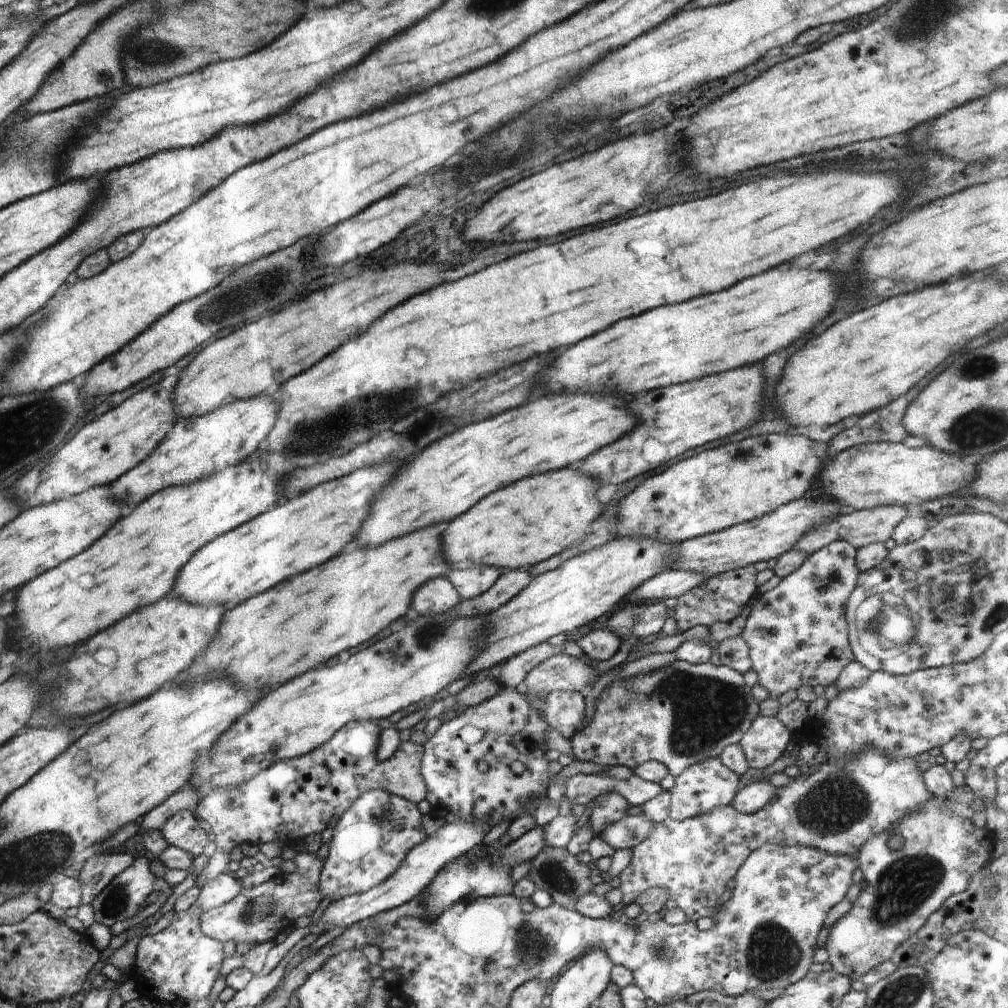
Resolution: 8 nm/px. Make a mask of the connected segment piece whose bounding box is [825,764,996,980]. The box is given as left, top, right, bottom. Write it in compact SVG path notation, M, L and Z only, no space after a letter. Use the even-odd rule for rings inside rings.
M935 765L927 771L923 772L923 779L927 789L930 789L930 792L933 794L933 798L925 804L925 806L920 811L915 811L910 815L906 815L892 830L884 831L880 834L874 835L870 840L867 840L862 848L858 851L856 856L857 866L862 870L864 878L862 881L862 887L858 898L852 903L852 908L848 911L848 914L845 914L840 920L837 920L830 928L829 928L829 936L827 937L827 943L825 949L829 954L829 962L832 964L832 968L838 974L842 976L847 976L848 978L858 979L863 977L869 970L872 970L875 966L882 964L884 961L890 961L894 951L902 942L904 942L909 936L912 936L915 932L918 932L922 926L924 926L924 922L929 919L930 914L932 912L936 912L940 906L942 906L942 902L946 900L946 898L950 898L952 894L961 893L963 890L966 890L967 884L969 880L980 870L984 869L987 866L987 862L991 859L991 853L993 849L993 845L995 844L995 835L991 833L986 827L978 828L971 818L963 819L959 816L953 815L947 810L947 800L953 791L954 783L951 777L951 774L946 771L944 765ZM894 835L901 836L901 847L896 850L892 850L888 846L889 837Z

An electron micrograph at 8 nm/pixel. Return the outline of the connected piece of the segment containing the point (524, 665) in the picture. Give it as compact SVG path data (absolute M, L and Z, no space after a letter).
M550 643L542 644L526 649L522 654L517 654L509 658L506 663L501 666L501 671L496 674L499 683L504 687L519 689L523 686L525 676L541 662L544 662L552 655L561 652L561 646L553 646Z

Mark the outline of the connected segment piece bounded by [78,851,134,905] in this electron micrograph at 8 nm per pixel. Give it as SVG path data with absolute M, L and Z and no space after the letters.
M95 852L82 866L78 880L81 886L82 905L92 904L94 898L112 882L125 868L132 866L134 858L127 853L113 854L110 852Z

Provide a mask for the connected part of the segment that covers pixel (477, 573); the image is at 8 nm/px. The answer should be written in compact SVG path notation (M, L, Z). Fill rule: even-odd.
M475 566L471 569L448 570L444 576L453 583L462 601L484 594L502 575L496 567Z

